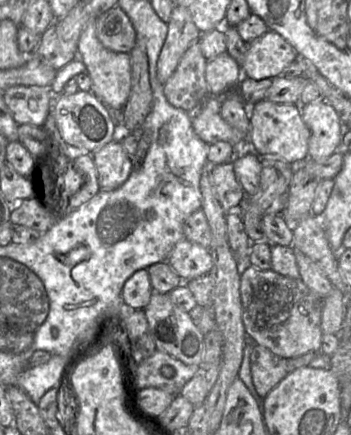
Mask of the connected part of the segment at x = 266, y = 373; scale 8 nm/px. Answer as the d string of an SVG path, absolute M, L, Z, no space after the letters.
M256 345L250 354L252 380L256 392L265 398L288 374L308 366L318 353L309 352L298 357L280 357L268 348Z

